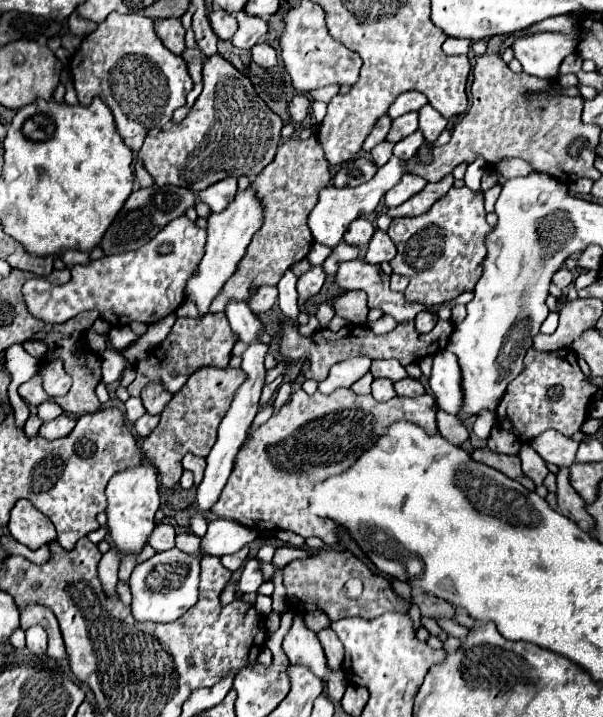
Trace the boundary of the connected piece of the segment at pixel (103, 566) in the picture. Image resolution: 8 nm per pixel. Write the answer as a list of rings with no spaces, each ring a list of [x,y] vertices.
[[[110,547],[108,553],[100,559],[100,583],[106,591],[106,595],[116,597],[116,583],[118,583],[118,565],[120,565],[120,551],[116,547]]]

